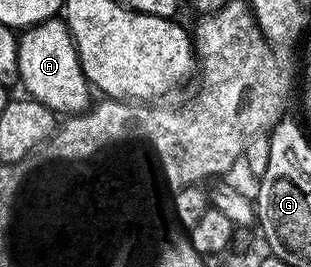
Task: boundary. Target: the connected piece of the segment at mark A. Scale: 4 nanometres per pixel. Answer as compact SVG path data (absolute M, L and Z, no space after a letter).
M63 17L47 18L44 22L39 22L36 26L27 27L18 38L18 72L20 73L19 85L25 86L27 93L35 98L37 102L46 104L57 115L71 116L77 112L83 112L93 105L93 87L84 74L84 69L80 63L80 57L76 51L76 45L72 39L72 33L68 23Z

